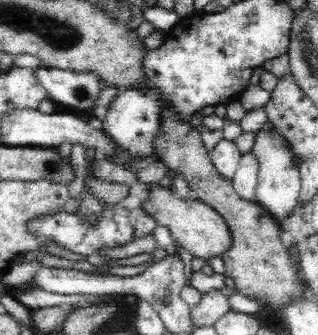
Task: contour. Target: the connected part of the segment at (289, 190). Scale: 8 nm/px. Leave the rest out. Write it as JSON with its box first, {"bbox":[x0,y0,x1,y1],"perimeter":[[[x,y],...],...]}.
{"bbox":[252,122,300,222],"perimeter":[[[271,122],[267,123],[263,128],[259,129],[255,138],[255,146],[252,150],[253,155],[257,157],[259,161],[258,170],[258,183],[256,188],[257,203],[266,210],[277,222],[281,222],[285,217],[288,217],[293,209],[298,205],[300,197],[300,176],[297,167],[294,167],[292,157],[294,156],[292,152],[287,152],[284,145],[284,138],[277,132],[273,131],[271,133]]]}

